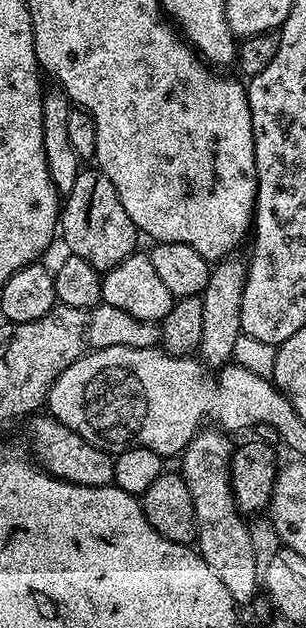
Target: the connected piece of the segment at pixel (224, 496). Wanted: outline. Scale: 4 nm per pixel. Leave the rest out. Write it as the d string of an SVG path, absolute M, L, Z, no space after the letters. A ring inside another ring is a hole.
M203 429L180 456L182 480L192 493L192 505L196 509L198 537L196 550L202 560L220 577L224 589L234 598L235 604L249 604L260 587L260 559L254 552L254 539L246 528L243 512L239 511L230 484L231 436L221 429Z

